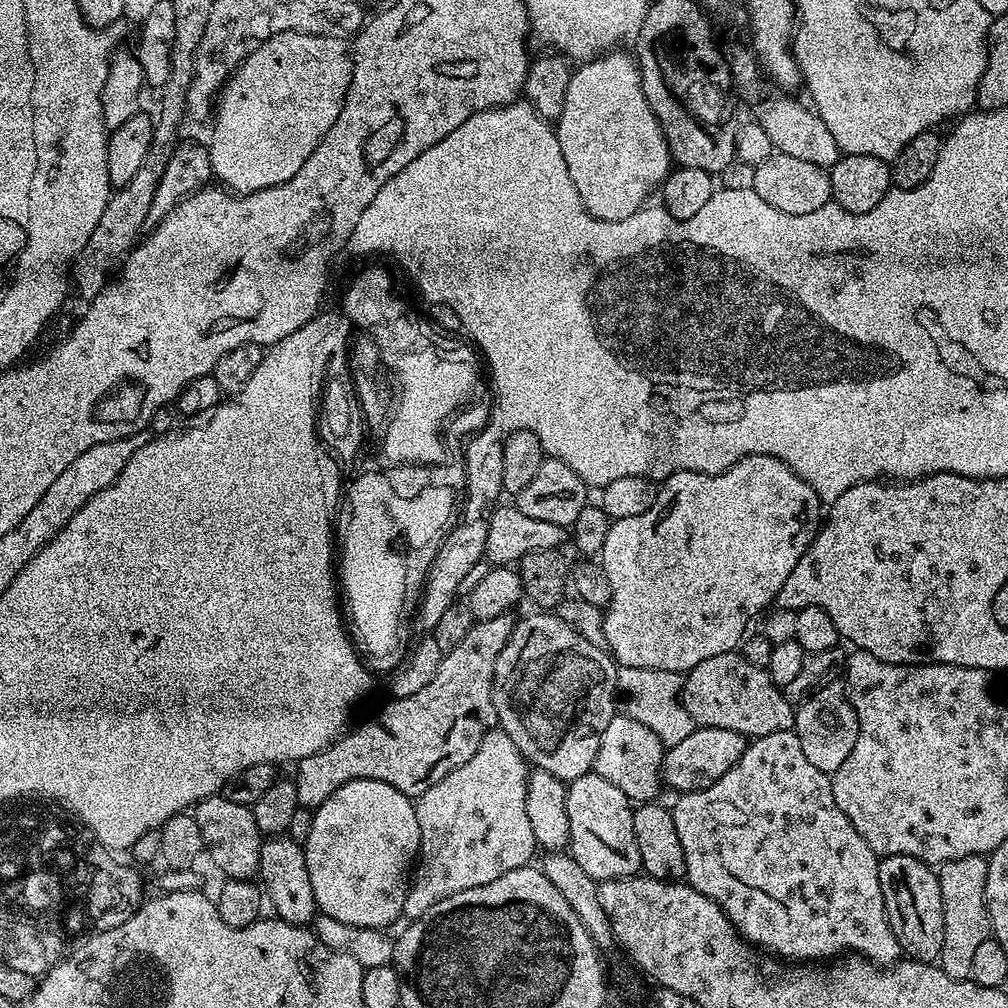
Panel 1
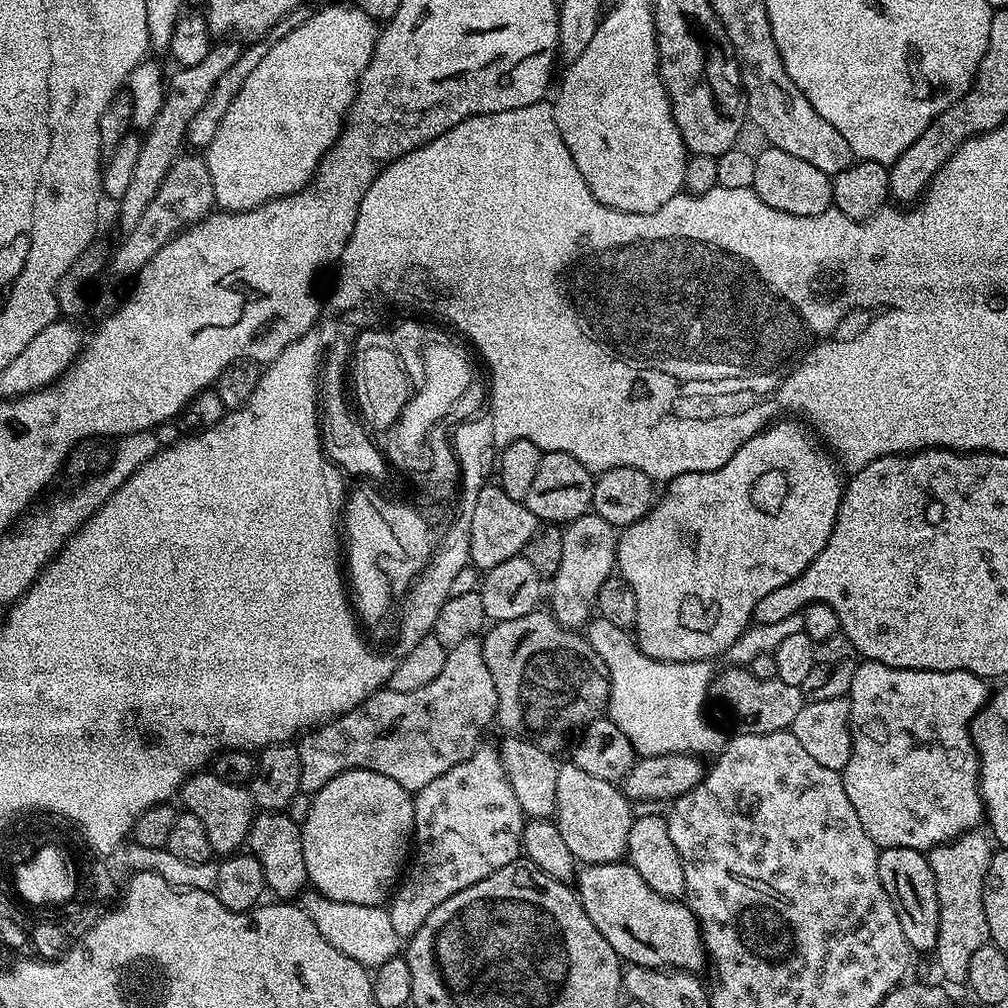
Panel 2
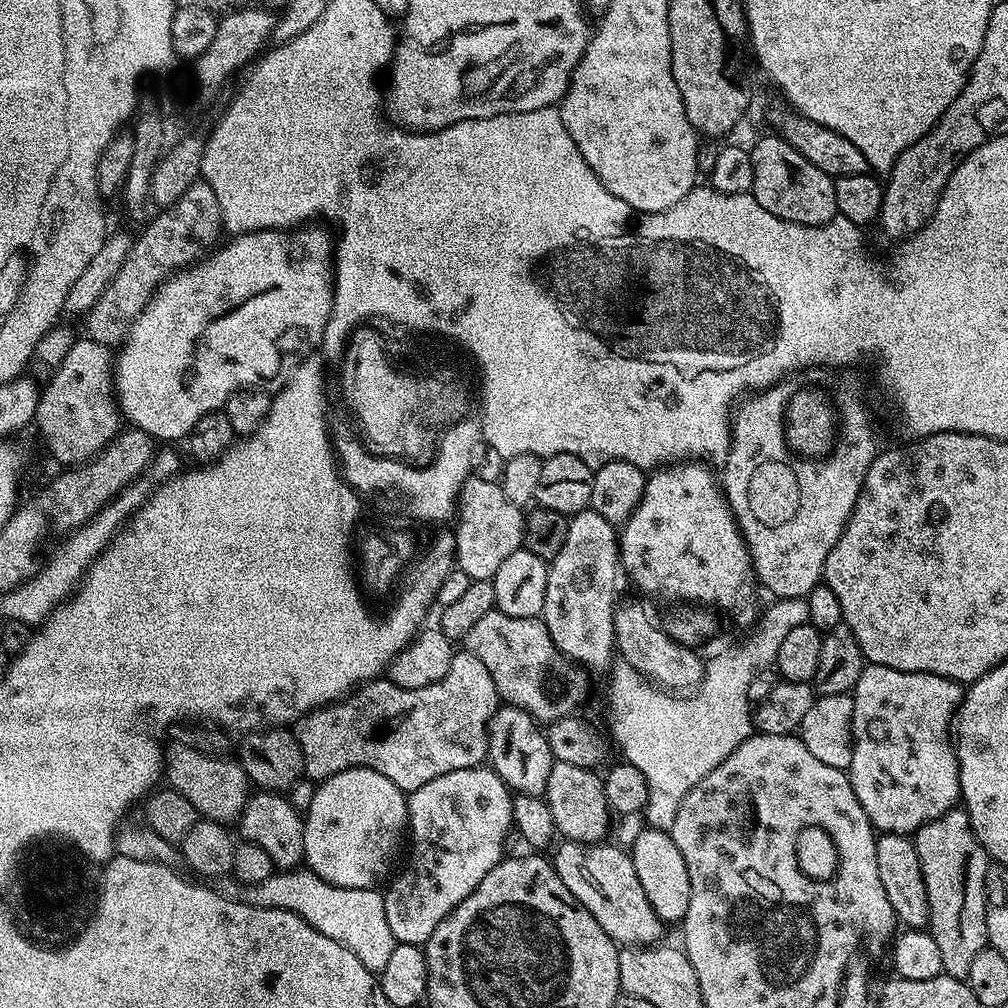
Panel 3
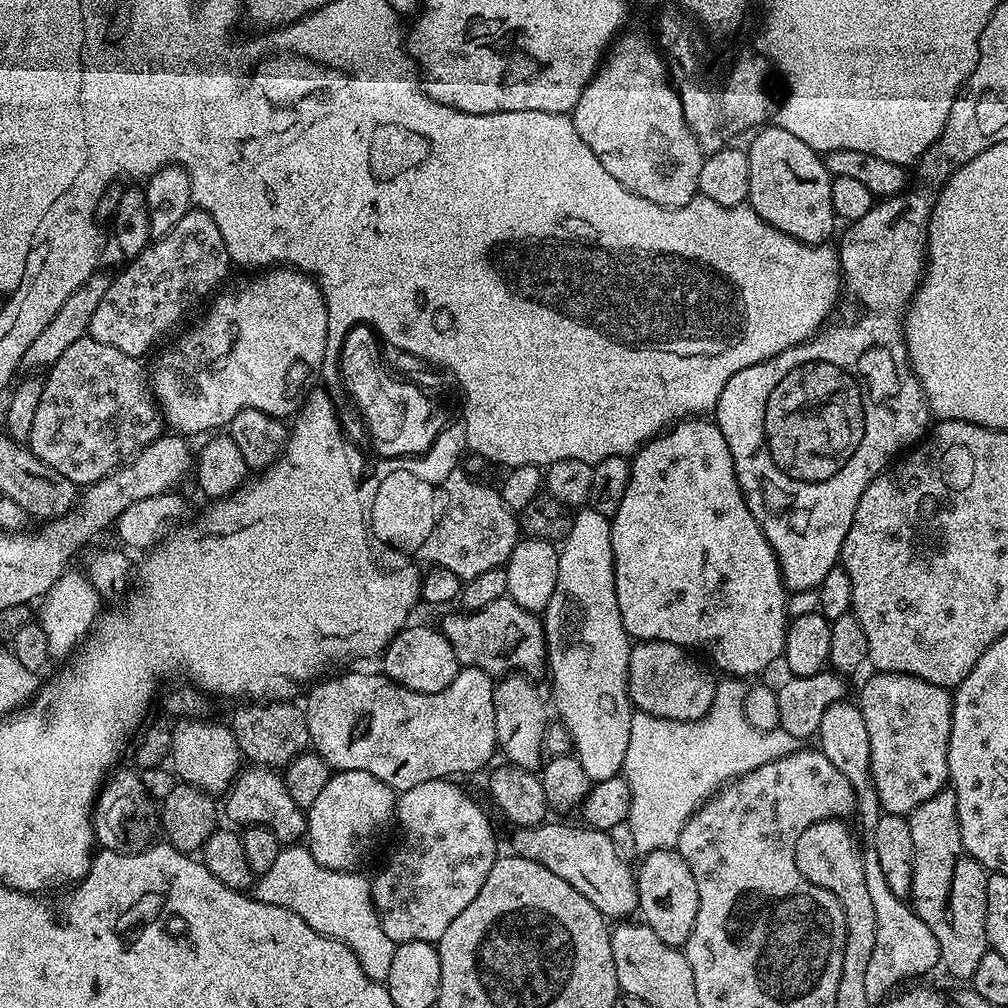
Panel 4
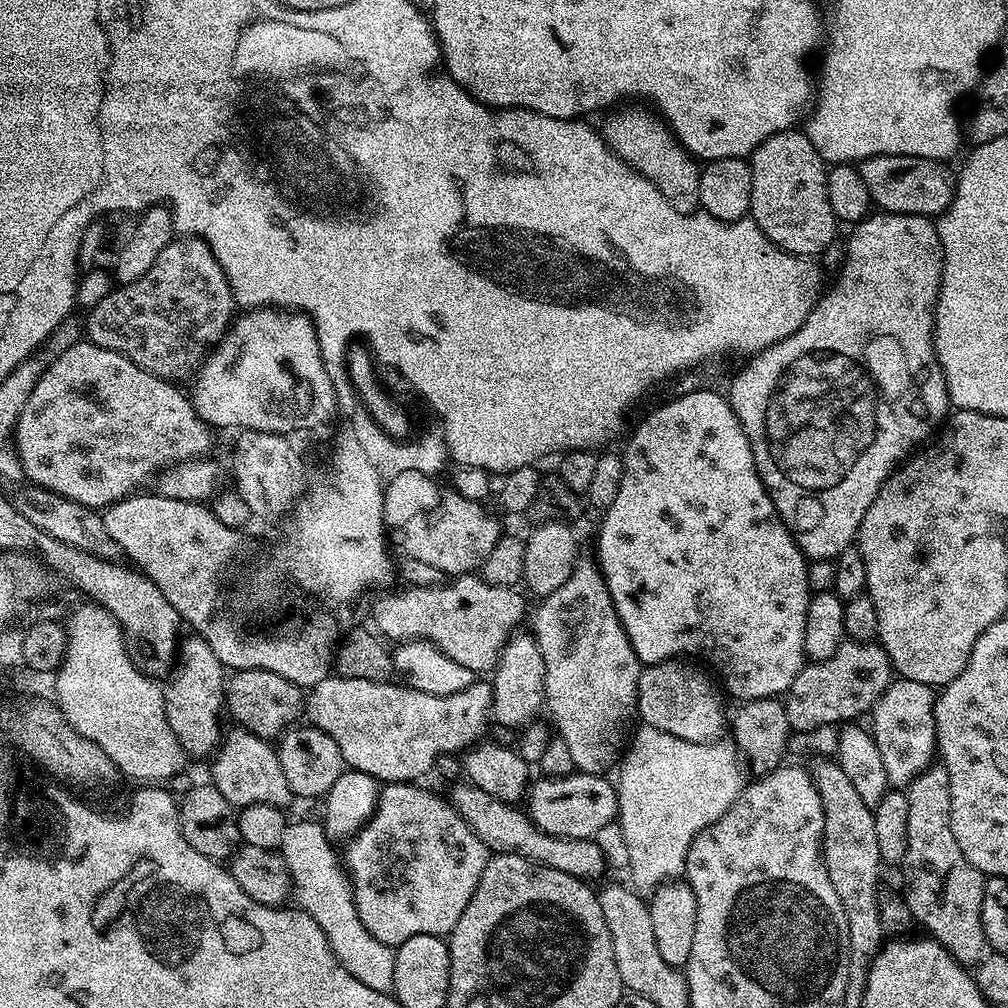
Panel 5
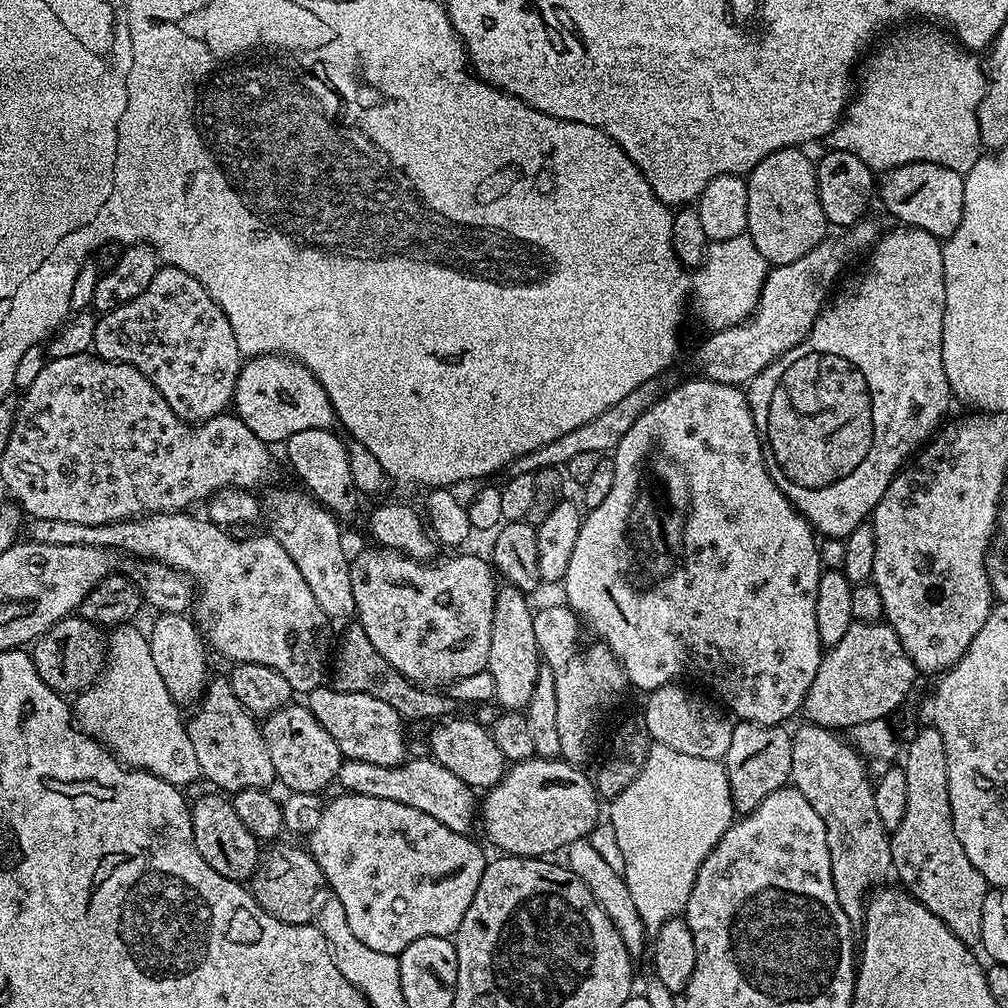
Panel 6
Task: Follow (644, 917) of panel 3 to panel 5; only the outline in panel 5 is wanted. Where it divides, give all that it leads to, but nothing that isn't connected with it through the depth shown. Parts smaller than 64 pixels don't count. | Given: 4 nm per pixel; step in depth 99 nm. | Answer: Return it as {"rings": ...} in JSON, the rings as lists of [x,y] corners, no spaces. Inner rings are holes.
{"rings":[[[467,782],[454,785],[450,799],[458,814],[470,826],[470,830],[474,830],[474,834],[478,834],[478,838],[488,847],[489,853],[521,856],[547,868],[562,870],[585,882],[596,882],[596,879],[606,872],[604,852],[595,839],[575,840],[546,834],[532,821],[527,811],[521,810],[515,804],[502,802],[494,798],[494,794],[486,794],[486,790]]]}

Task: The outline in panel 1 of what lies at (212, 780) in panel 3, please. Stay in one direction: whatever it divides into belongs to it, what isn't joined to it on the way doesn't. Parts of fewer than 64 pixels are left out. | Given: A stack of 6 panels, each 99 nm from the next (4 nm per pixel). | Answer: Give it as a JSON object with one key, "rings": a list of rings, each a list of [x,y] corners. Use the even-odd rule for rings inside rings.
{"rings":[[[223,794],[207,796],[195,805],[194,815],[198,822],[198,830],[202,830],[202,842],[207,859],[212,859],[212,864],[221,872],[221,877],[229,880],[252,880],[260,871],[260,845],[262,833],[258,822],[254,822],[251,808],[238,806],[238,802],[230,802]]]}

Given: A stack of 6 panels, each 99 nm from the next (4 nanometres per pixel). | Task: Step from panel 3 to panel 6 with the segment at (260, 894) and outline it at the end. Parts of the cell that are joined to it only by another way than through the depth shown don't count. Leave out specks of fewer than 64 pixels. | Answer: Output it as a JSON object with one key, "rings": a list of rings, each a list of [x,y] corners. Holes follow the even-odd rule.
{"rings":[[[328,894],[323,897],[318,908],[318,927],[332,945],[332,957],[338,970],[342,970],[342,978],[353,984],[369,1005],[384,1004],[387,1000],[402,1001],[399,959],[390,954],[378,954],[378,950],[370,950],[370,946],[358,942],[358,938],[350,934],[350,925],[346,923],[346,910],[342,910],[342,902],[338,902],[336,896]]]}

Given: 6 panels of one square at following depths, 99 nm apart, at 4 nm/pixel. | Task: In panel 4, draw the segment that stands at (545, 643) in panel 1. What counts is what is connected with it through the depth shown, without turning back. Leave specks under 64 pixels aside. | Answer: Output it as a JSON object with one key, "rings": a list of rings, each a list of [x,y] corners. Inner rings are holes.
{"rings":[[[507,598],[490,602],[477,612],[455,610],[442,623],[444,637],[454,646],[454,654],[465,668],[481,668],[493,678],[509,674],[533,674],[546,664],[544,626],[537,613]]]}

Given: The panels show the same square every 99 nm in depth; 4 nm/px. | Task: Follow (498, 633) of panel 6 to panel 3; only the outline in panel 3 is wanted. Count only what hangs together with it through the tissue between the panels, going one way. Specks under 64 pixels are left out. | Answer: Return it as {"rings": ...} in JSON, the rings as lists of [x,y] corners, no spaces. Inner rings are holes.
{"rings":[[[504,704],[490,718],[486,760],[492,771],[504,779],[509,789],[522,796],[544,795],[554,763],[548,737],[542,731],[541,725],[530,713],[522,711],[515,704]]]}

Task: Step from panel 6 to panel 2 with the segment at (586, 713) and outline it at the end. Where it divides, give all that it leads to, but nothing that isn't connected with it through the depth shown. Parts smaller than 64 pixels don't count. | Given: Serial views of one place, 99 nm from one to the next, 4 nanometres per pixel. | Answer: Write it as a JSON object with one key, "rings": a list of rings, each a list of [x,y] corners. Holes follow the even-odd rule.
{"rings":[[[591,510],[581,518],[572,520],[563,533],[562,559],[550,580],[550,611],[561,625],[576,630],[591,619],[599,590],[615,569],[618,534],[606,519]]]}

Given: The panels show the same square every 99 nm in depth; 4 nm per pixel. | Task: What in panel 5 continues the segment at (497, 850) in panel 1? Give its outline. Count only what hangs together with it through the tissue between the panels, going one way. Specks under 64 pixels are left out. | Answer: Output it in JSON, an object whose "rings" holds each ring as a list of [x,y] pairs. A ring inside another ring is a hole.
{"rings":[[[416,782],[384,784],[379,789],[372,817],[347,841],[348,849],[342,852],[342,863],[352,881],[358,918],[362,918],[362,926],[383,944],[399,946],[406,938],[418,934],[441,938],[451,934],[458,918],[462,918],[462,910],[470,906],[470,898],[490,859],[488,847],[470,830],[451,799],[443,800],[438,793],[420,786]]]}

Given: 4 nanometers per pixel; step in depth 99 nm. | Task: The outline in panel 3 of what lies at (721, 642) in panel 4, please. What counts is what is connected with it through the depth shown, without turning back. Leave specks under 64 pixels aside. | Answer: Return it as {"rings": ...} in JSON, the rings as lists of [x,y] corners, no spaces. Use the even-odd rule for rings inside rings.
{"rings":[[[704,462],[670,464],[655,469],[645,479],[642,502],[638,502],[634,514],[618,532],[619,563],[623,575],[628,575],[646,595],[668,600],[670,604],[699,604],[721,613],[729,612],[738,627],[751,629],[758,620],[758,581],[752,571],[752,555],[724,496],[721,481],[711,470]]]}

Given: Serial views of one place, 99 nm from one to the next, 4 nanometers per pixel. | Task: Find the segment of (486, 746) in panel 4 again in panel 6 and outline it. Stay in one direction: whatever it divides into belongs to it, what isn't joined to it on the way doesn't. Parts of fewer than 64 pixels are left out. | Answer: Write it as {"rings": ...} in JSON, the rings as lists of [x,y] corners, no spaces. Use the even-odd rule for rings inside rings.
{"rings":[[[321,686],[313,692],[307,693],[306,706],[322,722],[322,726],[334,742],[338,742],[338,750],[344,760],[361,760],[362,762],[374,762],[378,766],[390,766],[401,763],[405,759],[404,753],[404,726],[405,721],[394,706],[382,702],[381,698],[374,698],[368,693],[343,692],[333,686]]]}

